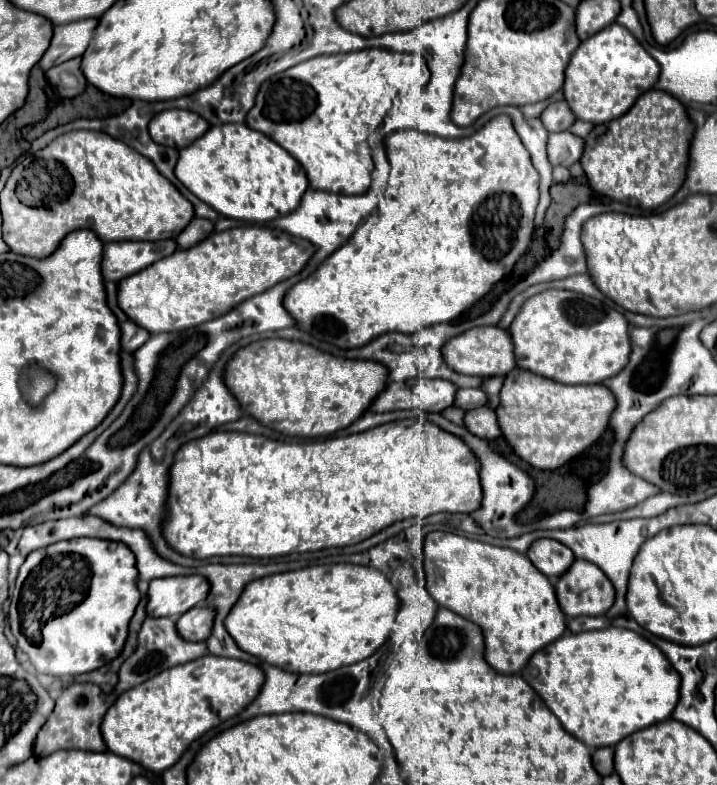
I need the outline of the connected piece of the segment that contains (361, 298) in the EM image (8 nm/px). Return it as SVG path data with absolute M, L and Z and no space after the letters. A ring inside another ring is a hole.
M498 115L490 119L478 133L472 137L464 139L440 139L436 135L420 133L414 129L406 131L394 131L386 137L386 157L390 163L390 177L388 177L388 187L378 195L378 205L374 211L368 215L368 219L362 221L360 229L340 247L332 257L328 257L312 275L308 275L304 281L296 283L294 287L288 289L284 297L284 309L292 315L296 321L296 327L304 333L310 333L318 341L326 341L330 345L336 345L340 349L350 349L350 347L362 347L376 339L378 335L384 335L388 331L398 331L398 333L416 333L422 327L430 327L436 323L446 323L456 319L462 311L466 311L470 305L474 305L478 299L482 299L494 283L498 283L504 275L508 275L514 267L514 263L522 257L522 253L530 245L530 235L534 231L534 211L538 205L538 173L530 163L530 155L524 149L520 137L516 135L512 121L508 115Z

